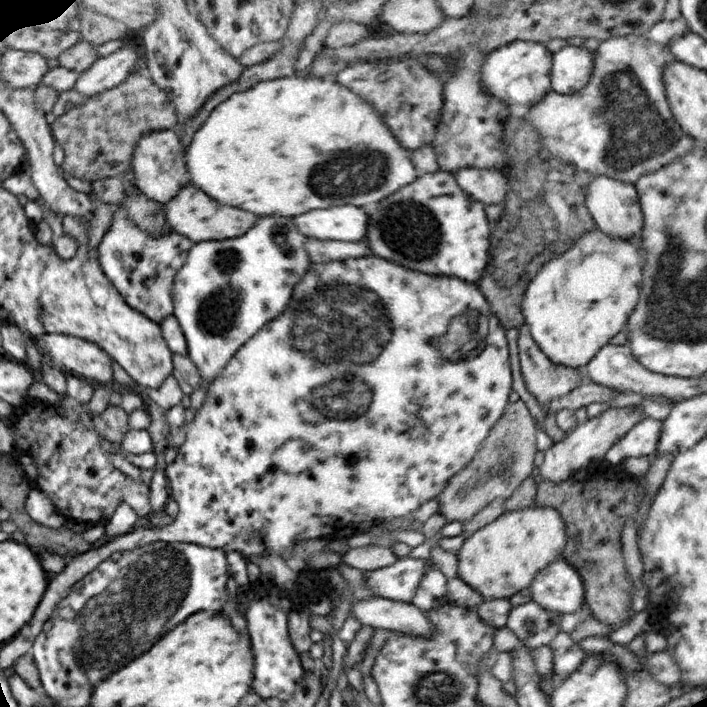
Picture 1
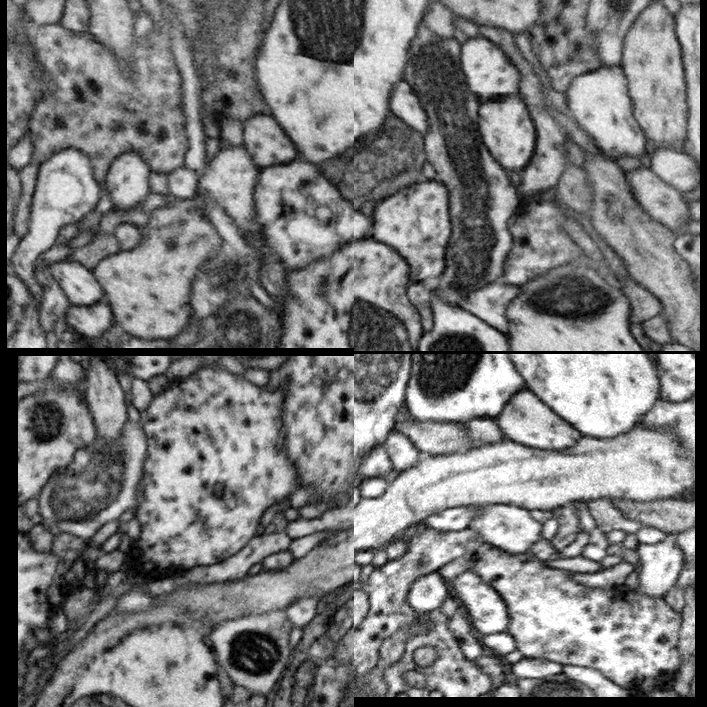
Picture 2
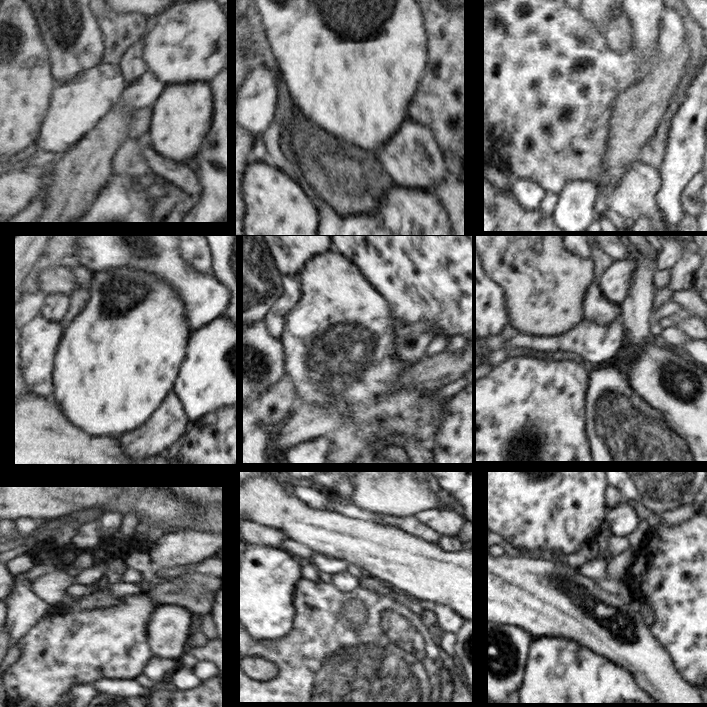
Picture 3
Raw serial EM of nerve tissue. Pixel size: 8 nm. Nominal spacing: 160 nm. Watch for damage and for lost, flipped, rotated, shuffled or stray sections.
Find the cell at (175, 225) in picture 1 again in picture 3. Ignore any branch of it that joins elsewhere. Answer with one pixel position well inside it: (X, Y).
(167, 427)

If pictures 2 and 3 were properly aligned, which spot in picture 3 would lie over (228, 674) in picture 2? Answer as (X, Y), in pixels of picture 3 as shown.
(514, 666)

